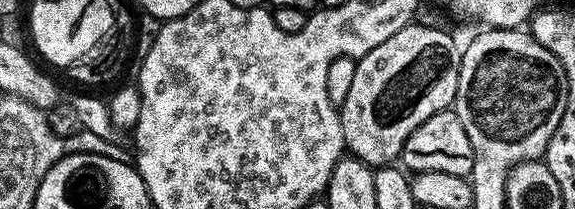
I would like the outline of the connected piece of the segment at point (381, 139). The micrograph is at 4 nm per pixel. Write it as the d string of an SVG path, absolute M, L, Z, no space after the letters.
M415 21L404 29L400 29L400 33L392 33L392 37L388 37L388 41L383 41L381 45L376 45L376 49L372 49L372 53L368 53L365 57L356 62L356 74L352 76L352 86L348 88L348 97L344 97L344 101L340 105L340 114L342 116L342 132L344 133L344 141L346 142L346 151L351 156L360 161L364 161L371 169L377 169L390 164L399 158L404 149L404 141L408 141L408 137L417 127L424 125L424 121L428 121L428 117L432 117L436 113L447 110L453 104L456 97L456 81L460 81L460 61L462 60L462 47L452 36L446 31L441 31L438 27L425 27L421 21Z

